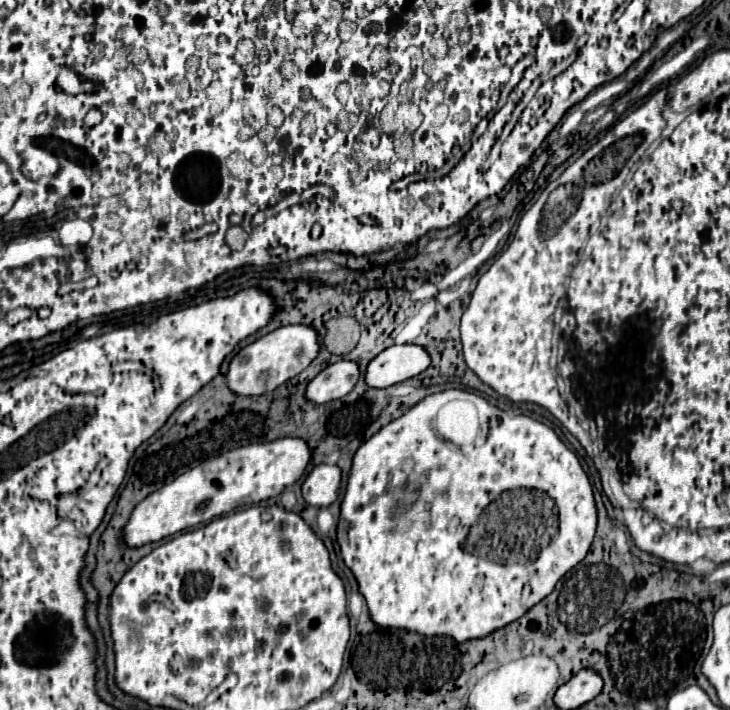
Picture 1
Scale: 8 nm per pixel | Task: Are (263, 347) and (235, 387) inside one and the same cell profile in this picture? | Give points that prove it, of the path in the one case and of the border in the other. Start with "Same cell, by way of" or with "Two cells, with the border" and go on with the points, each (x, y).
Same cell, by way of (261, 358), (238, 387)

